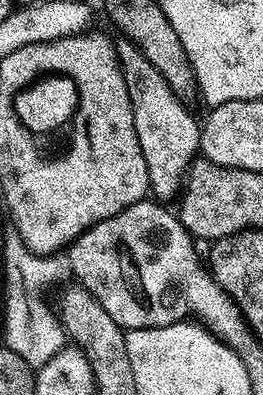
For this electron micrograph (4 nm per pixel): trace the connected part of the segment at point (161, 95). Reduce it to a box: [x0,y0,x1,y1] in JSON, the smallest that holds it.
[115,38,200,202]

